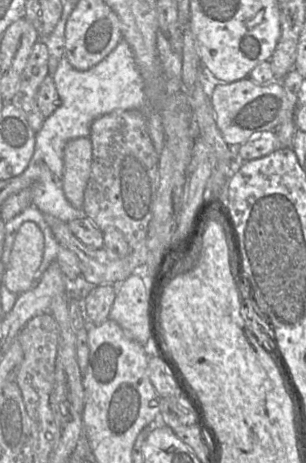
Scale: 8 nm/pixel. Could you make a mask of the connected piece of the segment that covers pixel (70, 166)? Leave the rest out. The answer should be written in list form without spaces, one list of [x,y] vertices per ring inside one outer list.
[[[89,137],[70,140],[64,148],[63,191],[68,202],[82,209],[91,174],[92,143]]]

